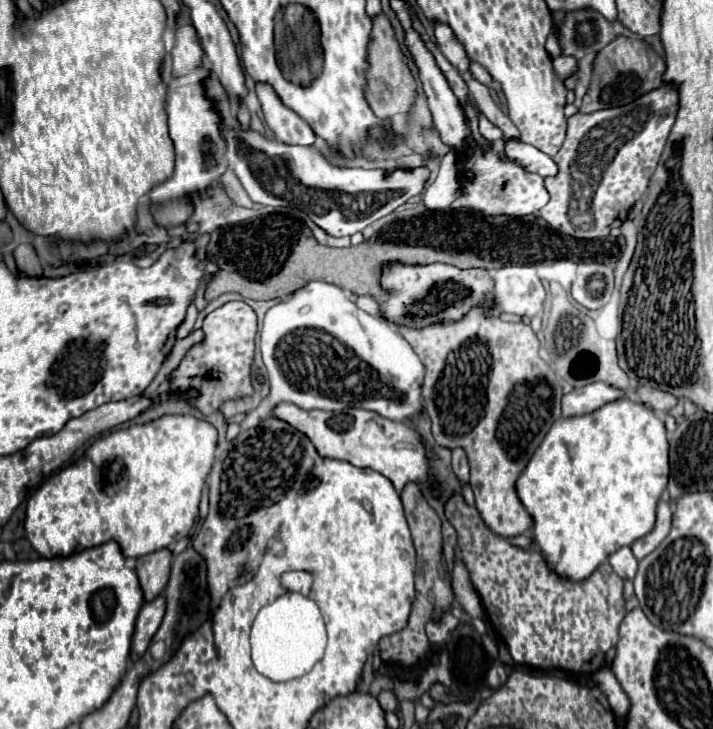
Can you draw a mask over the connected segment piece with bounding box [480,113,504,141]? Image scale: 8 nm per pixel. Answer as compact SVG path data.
M480 113L480 133L482 133L488 141L498 141L498 139L504 137L502 131L500 131L496 125L492 125L482 113Z

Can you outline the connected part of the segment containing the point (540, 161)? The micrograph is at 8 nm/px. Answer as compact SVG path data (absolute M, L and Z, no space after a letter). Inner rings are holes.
M506 139L504 141L504 155L520 165L522 169L530 171L530 173L538 173L542 177L548 177L548 175L556 175L558 167L556 163L552 161L552 157L548 157L546 153L542 153L540 149L520 141L520 139Z

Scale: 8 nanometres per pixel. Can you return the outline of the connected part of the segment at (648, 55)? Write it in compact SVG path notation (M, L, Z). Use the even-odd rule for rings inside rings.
M616 37L612 43L608 43L604 49L596 53L592 83L584 95L580 113L592 113L598 109L606 109L610 105L612 107L626 105L636 97L648 93L650 89L656 89L662 83L664 71L666 71L664 59L658 57L646 41Z

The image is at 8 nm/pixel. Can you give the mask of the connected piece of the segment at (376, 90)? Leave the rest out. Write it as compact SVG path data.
M384 13L374 17L374 29L372 29L370 47L368 47L368 61L370 61L370 69L366 75L368 77L366 99L368 99L370 107L374 109L374 113L388 115L388 117L396 115L396 113L408 113L418 97L416 79L408 69L408 57L400 49L394 27Z

